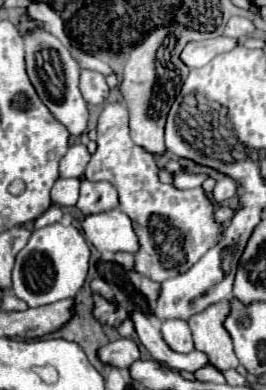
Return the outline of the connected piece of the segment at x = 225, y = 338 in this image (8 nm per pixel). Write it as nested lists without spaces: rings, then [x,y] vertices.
[[[221,300],[187,320],[193,332],[195,348],[205,352],[211,364],[219,370],[229,370],[239,366],[239,360],[233,352],[231,336],[223,326],[227,316],[229,316],[229,300]]]

